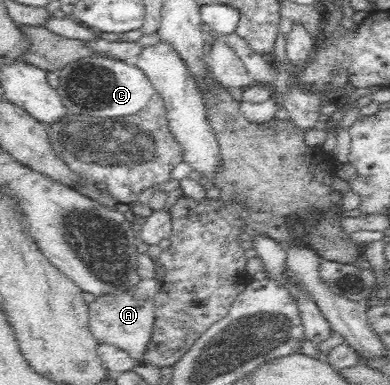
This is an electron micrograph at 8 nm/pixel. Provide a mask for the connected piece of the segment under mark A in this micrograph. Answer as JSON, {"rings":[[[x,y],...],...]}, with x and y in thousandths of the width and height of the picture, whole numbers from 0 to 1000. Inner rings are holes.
{"rings":[[[410,722],[359,725],[349,743],[318,758],[251,769],[226,790],[228,855],[251,891],[282,894],[326,914],[338,938],[364,945],[369,914],[392,862],[395,774],[410,753]]]}

